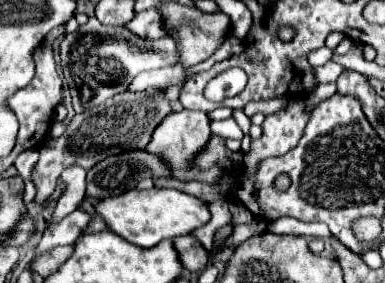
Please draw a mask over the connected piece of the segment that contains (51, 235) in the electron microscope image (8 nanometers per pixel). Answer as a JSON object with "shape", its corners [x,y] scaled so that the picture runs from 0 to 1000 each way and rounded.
{"shape":[[[184,749],[179,763],[169,763],[153,792],[127,792],[112,820],[112,841],[91,883],[91,905],[106,890],[122,890],[127,876],[143,876],[153,862],[190,862],[200,848],[200,834],[210,827],[210,813],[226,799],[231,784],[231,756],[226,749]]]}

